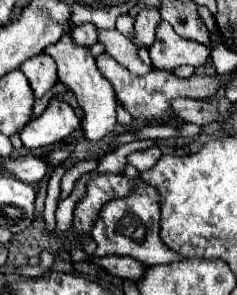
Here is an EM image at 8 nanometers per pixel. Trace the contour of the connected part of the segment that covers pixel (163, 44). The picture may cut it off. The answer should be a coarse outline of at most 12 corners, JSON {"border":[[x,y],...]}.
{"border":[[169,22],[149,48],[155,68],[201,66],[209,46],[181,38]]}

